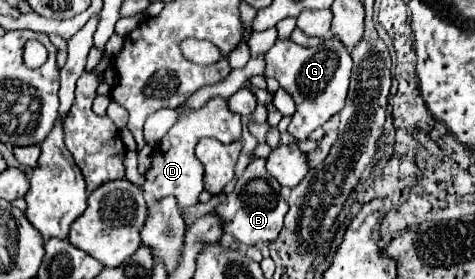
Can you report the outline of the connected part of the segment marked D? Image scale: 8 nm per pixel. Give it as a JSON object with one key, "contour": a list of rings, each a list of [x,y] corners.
{"contour":[[[220,96],[208,100],[200,110],[184,112],[180,120],[162,138],[158,150],[154,150],[152,168],[146,172],[144,192],[152,194],[158,200],[166,196],[174,196],[180,208],[198,204],[198,194],[204,190],[204,184],[202,184],[204,168],[194,156],[194,146],[202,138],[216,138],[222,144],[230,144],[234,140],[240,140],[240,130],[242,130],[242,116],[238,116],[236,112],[230,112],[226,100]]]}

